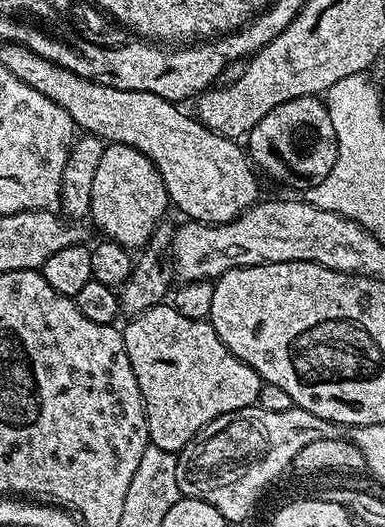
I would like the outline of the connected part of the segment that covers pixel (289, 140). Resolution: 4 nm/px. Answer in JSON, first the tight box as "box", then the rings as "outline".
{"box":[245,96,337,186],"outline":[[[314,96],[293,98],[269,110],[269,114],[247,133],[245,148],[260,173],[268,172],[275,180],[291,179],[302,186],[321,182],[325,174],[333,170],[333,162],[337,162],[337,134],[333,134],[329,110],[322,99]]]}

